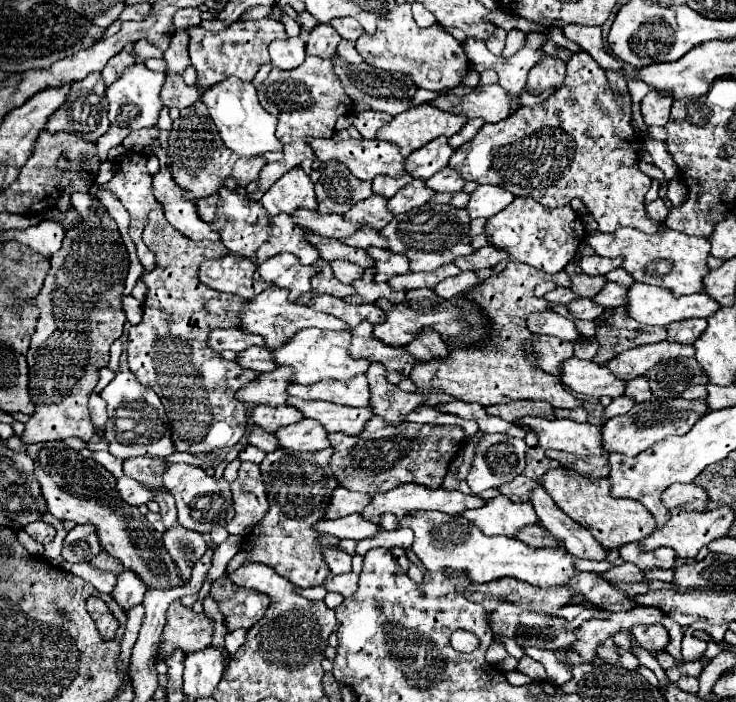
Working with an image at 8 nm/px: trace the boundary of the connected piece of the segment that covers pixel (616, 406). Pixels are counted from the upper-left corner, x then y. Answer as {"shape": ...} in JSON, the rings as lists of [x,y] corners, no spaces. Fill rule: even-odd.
{"shape":[[[621,395],[621,397],[613,399],[613,401],[603,409],[603,419],[611,419],[611,417],[615,417],[615,415],[623,415],[623,413],[627,413],[633,405],[635,405],[635,403],[633,403],[629,397]]]}

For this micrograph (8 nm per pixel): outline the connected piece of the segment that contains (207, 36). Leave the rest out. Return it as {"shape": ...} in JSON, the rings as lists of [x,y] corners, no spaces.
{"shape":[[[277,19],[261,21],[235,21],[219,33],[211,33],[203,27],[191,27],[189,33],[189,55],[191,63],[197,69],[197,87],[207,89],[225,77],[239,77],[241,81],[253,81],[255,73],[263,63],[269,63],[267,47],[273,39],[285,39],[285,27]]]}

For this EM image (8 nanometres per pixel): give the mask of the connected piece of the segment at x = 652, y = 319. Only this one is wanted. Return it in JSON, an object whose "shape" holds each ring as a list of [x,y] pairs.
{"shape":[[[633,283],[627,291],[627,315],[643,325],[657,325],[657,327],[667,327],[673,321],[683,321],[683,319],[693,319],[693,317],[711,317],[719,305],[705,293],[697,295],[685,295],[685,297],[673,297],[667,289],[653,287],[653,285],[641,285]]]}

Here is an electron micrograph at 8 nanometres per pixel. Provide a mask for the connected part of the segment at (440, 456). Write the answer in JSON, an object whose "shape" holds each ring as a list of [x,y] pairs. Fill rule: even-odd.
{"shape":[[[371,417],[365,429],[355,435],[329,433],[333,455],[329,459],[331,471],[341,487],[375,495],[395,489],[403,483],[417,483],[429,489],[441,489],[443,477],[449,471],[451,459],[461,451],[465,435],[459,427],[435,427],[417,423],[385,425],[381,417]]]}

